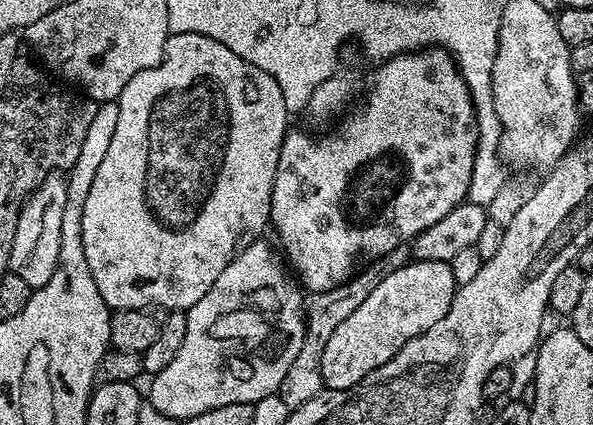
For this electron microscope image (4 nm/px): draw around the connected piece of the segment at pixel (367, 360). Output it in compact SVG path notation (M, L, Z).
M412 260L394 270L394 274L385 278L371 292L370 298L366 298L366 302L362 302L362 306L358 306L358 310L354 310L354 314L350 314L350 318L346 318L346 322L342 322L338 330L334 330L330 342L326 342L326 351L323 352L320 363L325 389L347 390L360 384L374 370L378 370L378 366L386 366L386 362L390 362L390 358L394 358L394 354L398 354L398 350L402 350L402 346L406 346L410 338L418 338L418 334L430 330L434 322L444 317L446 310L450 310L450 302L456 297L457 287L451 263Z

